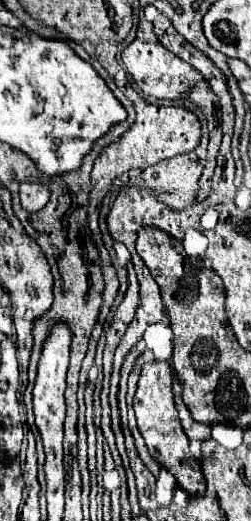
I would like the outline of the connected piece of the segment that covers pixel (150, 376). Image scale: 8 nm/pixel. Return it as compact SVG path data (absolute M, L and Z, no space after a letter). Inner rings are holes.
M151 361L151 363L143 365L135 401L133 401L133 409L135 409L139 431L147 443L151 457L161 467L165 467L169 473L175 475L179 487L183 491L187 491L191 497L203 497L207 483L205 483L205 477L201 471L201 463L199 463L199 459L193 457L193 453L189 449L189 439L177 417L177 409L173 403L173 377L171 377L171 367L167 361Z

